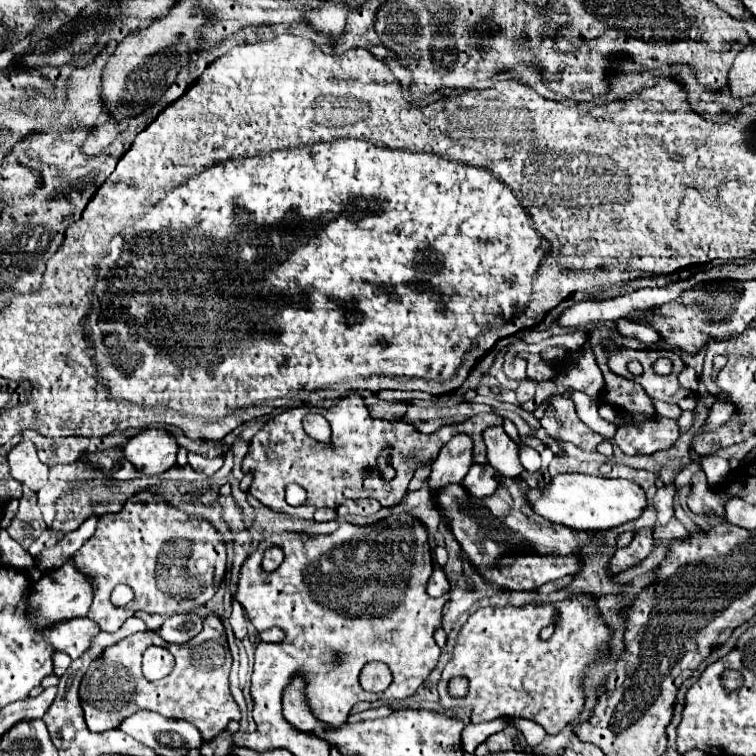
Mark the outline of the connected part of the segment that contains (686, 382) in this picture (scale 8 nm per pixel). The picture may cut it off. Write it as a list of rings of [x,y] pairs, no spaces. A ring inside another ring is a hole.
[[[685,368],[678,376],[678,381],[683,388],[689,388],[689,390],[698,390],[698,376],[695,374],[695,370],[691,368]]]

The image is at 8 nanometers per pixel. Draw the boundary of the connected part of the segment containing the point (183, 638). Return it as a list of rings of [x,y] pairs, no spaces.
[[[175,614],[167,618],[159,630],[161,638],[165,642],[175,642],[175,644],[185,644],[193,636],[197,636],[203,628],[203,618],[197,614]]]

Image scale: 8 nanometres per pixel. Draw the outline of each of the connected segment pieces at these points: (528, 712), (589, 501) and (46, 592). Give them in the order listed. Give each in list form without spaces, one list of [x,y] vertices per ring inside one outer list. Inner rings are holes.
[[[571,594],[559,602],[547,602],[537,606],[497,606],[480,608],[469,616],[465,626],[459,632],[453,658],[447,662],[443,676],[439,680],[439,696],[443,708],[459,708],[471,706],[473,724],[491,722],[503,714],[519,716],[541,724],[547,734],[557,734],[571,722],[579,718],[585,706],[583,680],[587,676],[587,666],[595,666],[597,662],[609,660],[609,644],[613,640],[613,630],[605,624],[597,608],[597,598],[593,594]],[[559,612],[559,622],[549,640],[541,640],[539,632],[549,624],[551,614]],[[455,676],[469,678],[469,695],[463,700],[453,700],[447,694],[447,684]]]
[[[557,474],[547,484],[531,490],[533,512],[547,518],[549,522],[563,524],[575,530],[609,530],[623,522],[639,518],[645,508],[645,492],[631,480],[603,478],[589,474]]]
[[[67,558],[61,568],[45,572],[41,580],[31,586],[31,610],[35,610],[39,618],[47,618],[47,622],[61,622],[63,618],[87,616],[91,600],[93,600],[93,584],[81,570],[75,568],[73,558]]]

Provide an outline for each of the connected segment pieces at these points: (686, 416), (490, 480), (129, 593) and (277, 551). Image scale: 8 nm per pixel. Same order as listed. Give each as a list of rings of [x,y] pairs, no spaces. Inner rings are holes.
[[[687,410],[687,412],[683,412],[683,414],[681,414],[681,418],[677,420],[677,424],[679,424],[679,432],[681,432],[681,434],[685,434],[685,432],[693,426],[695,418],[697,418],[697,410]]]
[[[487,462],[487,466],[473,464],[469,474],[463,478],[463,486],[467,488],[469,494],[481,498],[481,496],[489,496],[497,490],[499,478],[501,478],[501,474],[489,462]]]
[[[117,584],[115,590],[111,592],[111,602],[115,606],[125,606],[133,598],[133,590],[127,584]]]
[[[269,546],[263,554],[263,570],[271,572],[283,562],[283,550],[279,546]]]

